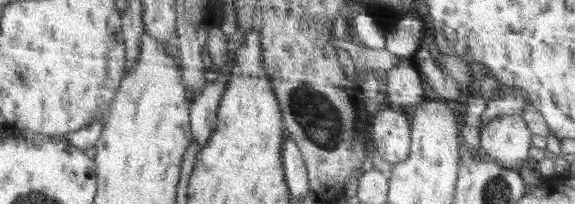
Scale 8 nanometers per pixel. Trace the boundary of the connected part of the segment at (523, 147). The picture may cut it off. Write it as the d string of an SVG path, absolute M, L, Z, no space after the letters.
M497 116L479 133L486 158L510 169L526 165L532 133L522 116Z

